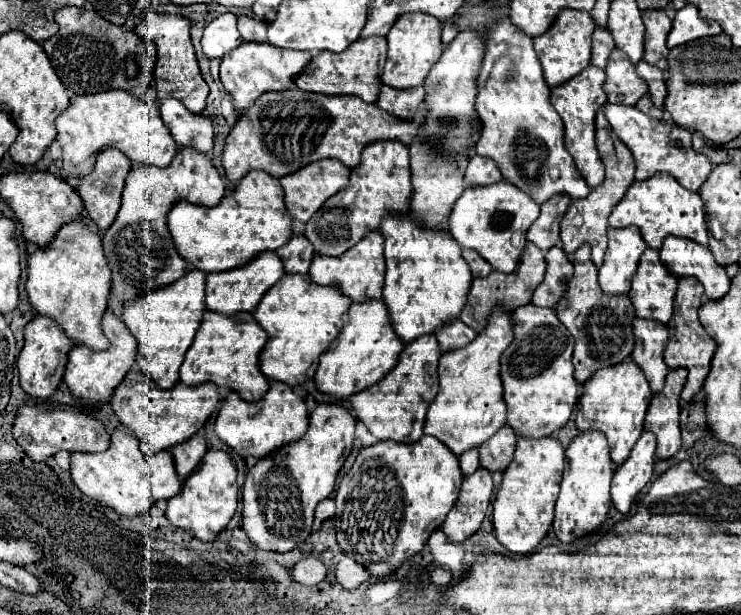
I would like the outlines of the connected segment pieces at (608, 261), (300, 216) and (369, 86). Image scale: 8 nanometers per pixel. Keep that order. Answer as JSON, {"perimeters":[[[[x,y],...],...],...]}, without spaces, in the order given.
{"perimeters":[[[[635,227],[609,229],[605,263],[599,269],[599,285],[607,295],[627,295],[637,271],[639,257],[647,249]]],[[[321,159],[317,163],[309,163],[301,167],[297,173],[291,173],[289,177],[281,177],[279,183],[285,191],[285,205],[287,205],[289,215],[301,223],[307,223],[311,215],[323,205],[325,199],[329,199],[331,195],[335,195],[339,189],[343,189],[349,183],[349,173],[351,169],[345,167],[337,159]]],[[[381,37],[359,39],[357,43],[349,45],[345,53],[317,53],[311,63],[303,69],[297,77],[295,85],[301,91],[323,93],[323,95],[355,95],[365,103],[375,103],[381,89],[381,69],[387,57],[387,41]]]]}

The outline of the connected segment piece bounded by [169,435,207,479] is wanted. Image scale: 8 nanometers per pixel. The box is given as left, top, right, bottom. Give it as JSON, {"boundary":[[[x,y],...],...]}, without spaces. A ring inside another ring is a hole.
{"boundary":[[[199,435],[191,437],[189,441],[169,449],[171,455],[173,455],[173,461],[175,461],[175,469],[177,469],[177,475],[181,479],[189,477],[189,473],[193,473],[193,469],[201,463],[203,455],[207,453],[207,445],[205,445],[205,439],[201,439]]]}

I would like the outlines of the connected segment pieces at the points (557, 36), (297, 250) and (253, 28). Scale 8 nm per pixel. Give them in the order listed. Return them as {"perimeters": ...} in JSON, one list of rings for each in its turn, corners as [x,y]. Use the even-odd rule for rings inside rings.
{"perimeters":[[[[565,9],[565,11],[561,11],[561,15],[557,17],[557,21],[553,23],[553,27],[547,33],[533,39],[537,57],[543,65],[545,81],[549,87],[557,87],[557,85],[569,81],[571,77],[575,77],[577,73],[581,73],[585,67],[589,67],[593,29],[595,29],[595,21],[589,13],[573,13],[571,9]]],[[[293,235],[289,243],[277,249],[277,255],[285,265],[285,273],[305,275],[309,271],[315,253],[313,253],[313,245],[309,245],[309,241],[303,235]]],[[[245,15],[239,17],[239,33],[243,41],[255,41],[255,43],[267,41],[267,25],[263,21],[255,21]]]]}

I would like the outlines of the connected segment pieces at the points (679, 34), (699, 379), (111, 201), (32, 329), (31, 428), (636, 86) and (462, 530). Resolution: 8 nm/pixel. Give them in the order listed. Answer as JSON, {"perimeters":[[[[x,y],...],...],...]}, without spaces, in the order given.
{"perimeters":[[[[685,5],[677,11],[673,19],[673,29],[667,37],[667,47],[673,49],[677,45],[683,45],[687,41],[707,37],[707,35],[719,35],[723,29],[715,21],[705,21],[699,17],[699,9],[695,5]]],[[[681,277],[679,279],[679,287],[677,287],[677,295],[675,295],[675,307],[673,307],[673,317],[667,325],[669,329],[669,343],[665,347],[665,363],[669,369],[687,369],[689,377],[687,383],[681,391],[681,399],[683,401],[691,401],[703,387],[703,381],[711,369],[711,357],[715,353],[715,341],[705,333],[705,329],[701,327],[699,319],[697,319],[697,311],[703,305],[703,289],[701,283],[693,277]]],[[[105,149],[99,153],[97,163],[95,163],[95,171],[83,177],[83,185],[77,189],[77,193],[83,199],[85,205],[85,213],[91,221],[95,221],[101,229],[109,229],[111,223],[117,217],[119,205],[121,205],[121,191],[125,185],[125,177],[131,171],[133,163],[129,157],[125,157],[119,149]]],[[[35,315],[33,321],[25,327],[25,345],[17,359],[19,381],[21,381],[23,391],[37,399],[47,399],[55,395],[63,379],[65,365],[67,365],[67,353],[71,351],[71,347],[73,347],[73,341],[65,335],[65,331],[61,331],[61,327],[53,319]]],[[[36,403],[37,406],[23,404],[17,411],[17,419],[13,425],[13,437],[19,443],[19,447],[33,459],[33,461],[45,461],[53,457],[59,451],[81,451],[81,453],[101,453],[109,447],[109,433],[105,431],[105,425],[91,417],[89,413],[83,413],[79,409],[45,409],[42,403]]],[[[615,49],[607,63],[607,81],[605,81],[605,93],[609,103],[617,105],[635,105],[643,95],[647,95],[645,81],[637,75],[635,65],[621,53],[621,49]]],[[[479,467],[473,475],[467,475],[463,479],[459,501],[449,511],[445,523],[441,525],[441,531],[449,537],[449,541],[463,543],[473,533],[477,533],[481,521],[485,519],[491,497],[493,497],[493,483],[491,473],[487,469]]]]}

